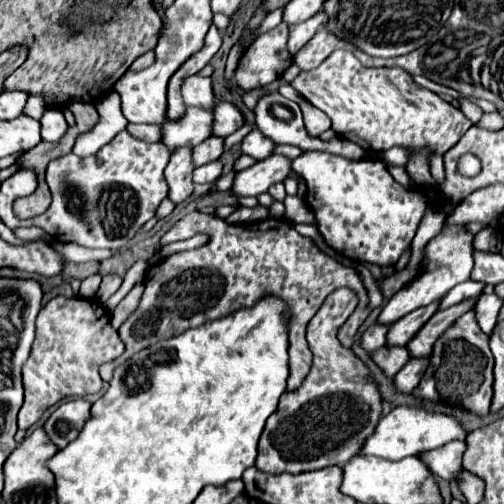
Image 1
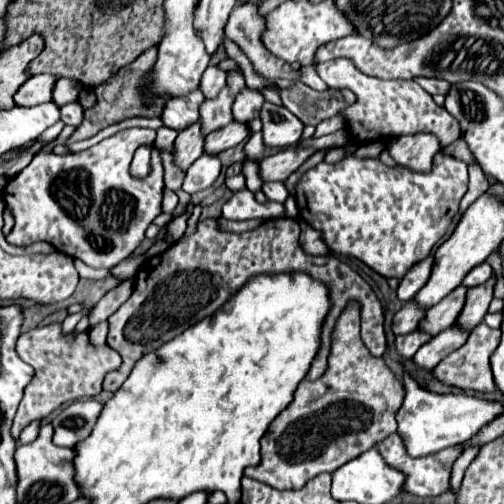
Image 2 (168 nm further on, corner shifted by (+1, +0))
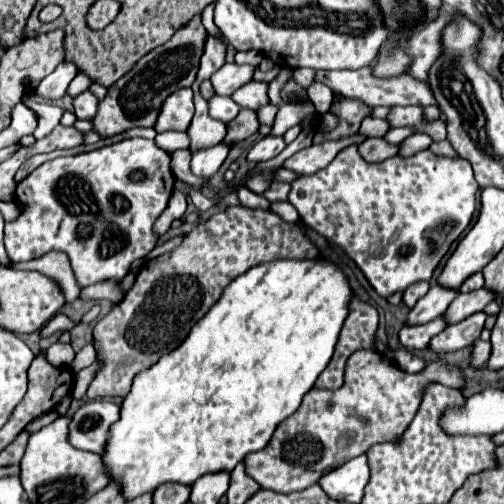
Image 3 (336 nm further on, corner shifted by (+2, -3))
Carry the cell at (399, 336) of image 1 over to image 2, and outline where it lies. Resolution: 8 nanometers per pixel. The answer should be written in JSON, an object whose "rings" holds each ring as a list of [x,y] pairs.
{"rings":[[[460,285],[448,297],[444,297],[438,305],[430,307],[426,319],[420,323],[420,329],[428,331],[432,335],[438,335],[440,331],[452,327],[458,321],[458,315],[466,303],[466,291],[468,289],[464,285]]]}

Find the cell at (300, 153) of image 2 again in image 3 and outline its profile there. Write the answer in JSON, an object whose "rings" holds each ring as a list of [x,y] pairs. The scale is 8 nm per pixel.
{"rings":[[[355,134],[355,136],[349,136],[345,140],[329,140],[329,142],[321,142],[321,144],[313,144],[309,148],[303,148],[299,150],[297,154],[293,154],[291,158],[287,158],[283,162],[283,168],[289,168],[293,170],[295,174],[299,176],[305,176],[305,174],[313,174],[321,168],[325,168],[335,156],[339,150],[343,150],[345,146],[349,144],[361,144],[365,140],[365,136],[361,134]]]}

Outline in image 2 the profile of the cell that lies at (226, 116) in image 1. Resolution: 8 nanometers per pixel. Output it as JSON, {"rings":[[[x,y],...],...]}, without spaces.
{"rings":[[[244,87],[244,89],[236,95],[236,101],[234,101],[234,107],[232,107],[234,119],[240,121],[240,123],[250,123],[252,119],[256,119],[256,117],[260,115],[260,109],[262,109],[264,101],[266,101],[266,99],[264,99],[262,91]]]}

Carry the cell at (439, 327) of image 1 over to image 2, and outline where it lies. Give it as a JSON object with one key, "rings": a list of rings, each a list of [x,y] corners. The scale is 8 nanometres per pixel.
{"rings":[[[492,275],[486,283],[468,289],[468,299],[466,299],[466,305],[458,319],[458,323],[462,323],[464,329],[474,329],[478,323],[482,323],[482,319],[488,311],[488,305],[492,301],[494,285],[496,285],[496,275]]]}

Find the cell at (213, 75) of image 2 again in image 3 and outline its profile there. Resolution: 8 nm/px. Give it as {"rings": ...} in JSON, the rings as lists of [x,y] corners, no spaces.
{"rings":[[[225,64],[223,68],[219,68],[209,80],[215,88],[217,94],[223,96],[231,96],[237,88],[241,88],[245,82],[251,80],[253,76],[253,66],[241,66],[241,64]]]}

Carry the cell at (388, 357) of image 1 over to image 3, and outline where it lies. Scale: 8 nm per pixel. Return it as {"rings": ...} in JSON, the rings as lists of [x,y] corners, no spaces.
{"rings":[[[443,318],[431,320],[429,324],[421,324],[421,326],[405,326],[399,332],[401,346],[407,350],[425,350],[429,346],[429,340],[437,336],[445,326],[447,324]]]}

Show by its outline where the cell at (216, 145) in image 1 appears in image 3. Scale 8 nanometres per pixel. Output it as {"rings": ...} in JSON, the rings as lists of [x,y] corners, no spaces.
{"rings":[[[241,110],[241,112],[237,114],[237,118],[227,124],[227,136],[225,136],[223,142],[229,144],[229,146],[239,144],[239,142],[247,140],[249,136],[253,136],[257,130],[259,130],[257,114],[255,114],[255,112],[245,112],[245,110]]]}

